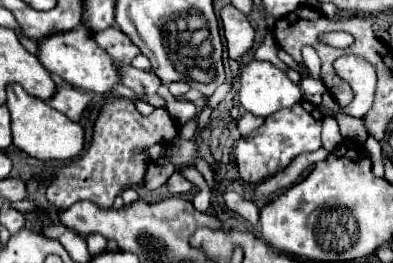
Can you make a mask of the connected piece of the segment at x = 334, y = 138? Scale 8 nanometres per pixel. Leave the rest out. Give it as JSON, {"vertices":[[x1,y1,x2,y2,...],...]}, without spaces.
{"vertices":[[327,116,323,120,323,148,331,152,339,142,341,142,341,134,339,134,337,120,331,118,331,116]]}

